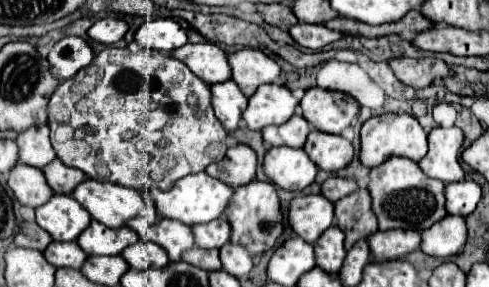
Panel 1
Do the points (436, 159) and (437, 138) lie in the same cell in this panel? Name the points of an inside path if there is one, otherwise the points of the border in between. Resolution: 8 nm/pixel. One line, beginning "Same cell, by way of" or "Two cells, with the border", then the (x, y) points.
Same cell, by way of (440, 149)

